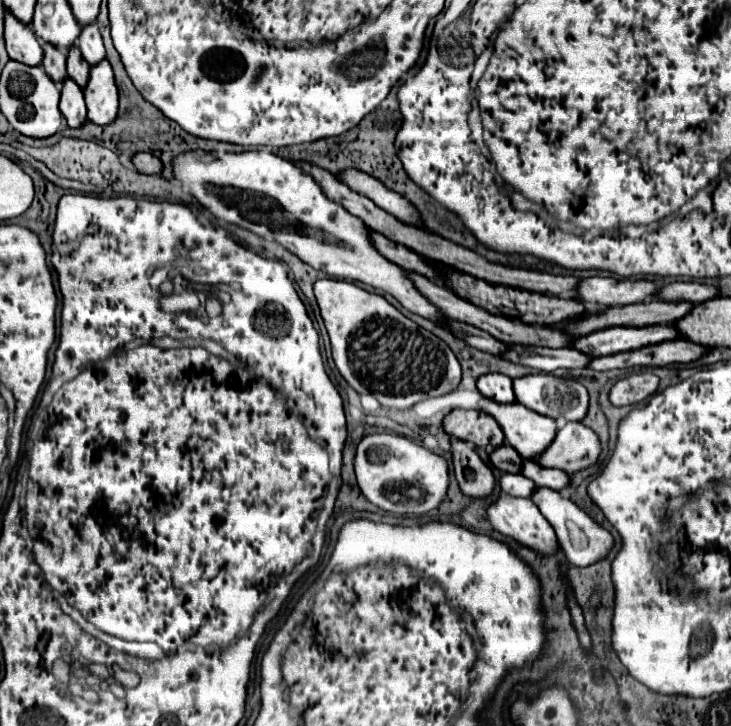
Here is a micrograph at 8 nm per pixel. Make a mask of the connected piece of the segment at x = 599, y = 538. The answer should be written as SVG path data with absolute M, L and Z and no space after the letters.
M536 488L536 496L532 498L532 502L540 508L540 512L546 516L546 520L550 520L550 524L556 530L560 546L562 546L570 564L574 564L574 566L596 564L602 558L606 558L610 554L610 550L614 548L614 536L604 526L594 522L572 500L564 498L560 492L550 490L550 488Z

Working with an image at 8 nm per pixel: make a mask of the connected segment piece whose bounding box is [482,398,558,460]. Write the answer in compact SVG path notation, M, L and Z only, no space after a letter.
M484 398L482 406L484 412L500 422L506 442L514 446L524 460L538 458L556 438L556 422L522 404L496 404Z

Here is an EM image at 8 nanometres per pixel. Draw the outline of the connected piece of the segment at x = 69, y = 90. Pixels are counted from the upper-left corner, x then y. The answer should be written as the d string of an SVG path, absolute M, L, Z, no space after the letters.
M66 80L62 84L62 98L60 98L60 112L66 118L66 124L70 128L80 128L86 118L86 104L84 104L84 94L80 86L74 80Z

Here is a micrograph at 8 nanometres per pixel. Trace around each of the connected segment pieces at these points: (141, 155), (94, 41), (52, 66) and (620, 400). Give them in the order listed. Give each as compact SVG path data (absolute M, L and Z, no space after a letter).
M138 152L132 162L134 162L134 166L140 174L160 174L162 168L164 168L162 162L156 156L146 154L146 152Z
M90 24L88 28L82 28L82 34L78 38L78 48L82 52L82 58L90 66L96 66L96 64L100 64L106 58L102 36L100 36L96 24Z
M46 44L44 46L42 68L52 82L62 84L66 80L66 54L60 52L58 48L52 48L50 44Z
M640 372L640 374L632 374L628 378L618 380L612 390L610 390L610 402L614 406L632 406L638 404L642 400L646 400L648 396L652 396L658 390L660 378L652 372Z

